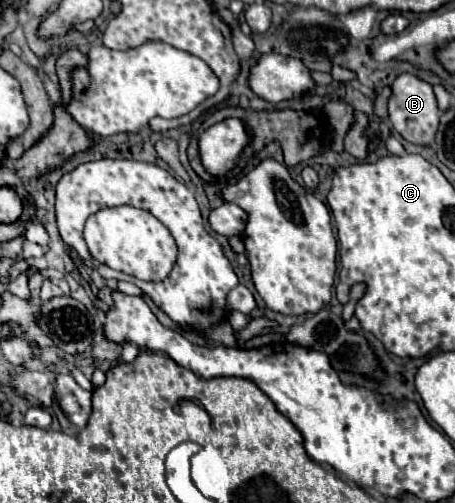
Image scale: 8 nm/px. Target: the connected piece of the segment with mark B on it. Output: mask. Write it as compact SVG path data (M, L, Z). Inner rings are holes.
M401 74L391 84L391 90L393 90L393 94L389 98L389 120L391 120L393 128L407 142L429 148L435 140L435 132L439 126L439 106L437 106L433 86L429 82L417 78L415 74Z

